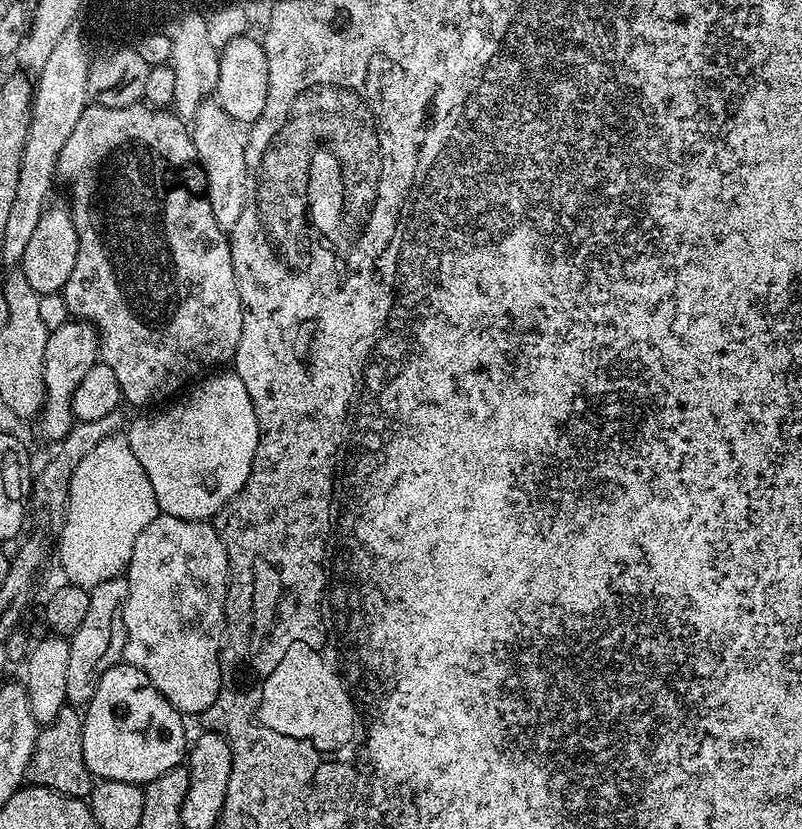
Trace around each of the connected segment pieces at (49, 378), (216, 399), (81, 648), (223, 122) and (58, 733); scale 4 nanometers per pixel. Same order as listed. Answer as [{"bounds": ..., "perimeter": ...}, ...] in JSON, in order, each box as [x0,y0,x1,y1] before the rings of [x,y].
[{"bounds":[38,318,100,442],"perimeter":[[[70,318],[62,326],[51,329],[46,338],[44,351],[44,404],[40,407],[38,421],[40,432],[51,442],[59,442],[71,430],[74,417],[72,398],[78,382],[90,371],[90,366],[98,363],[100,338],[91,324]]]},{"bounds":[126,370,260,522],"perimeter":[[[220,370],[205,375],[199,384],[200,388],[194,389],[185,400],[177,399],[172,402],[177,404],[164,406],[169,408],[161,407],[137,415],[140,417],[127,425],[126,435],[130,450],[134,450],[134,458],[138,458],[142,470],[146,470],[146,478],[150,478],[150,486],[154,486],[154,498],[161,513],[183,520],[208,522],[240,493],[242,486],[246,486],[246,478],[250,478],[254,454],[260,441],[260,420],[254,414],[250,394],[246,386],[242,386],[242,378],[238,378],[235,371]]]},{"bounds":[66,575,128,706],"perimeter":[[[123,575],[102,582],[90,589],[90,610],[82,618],[82,626],[68,640],[70,662],[66,666],[66,694],[68,704],[86,706],[98,690],[98,682],[106,670],[121,663],[126,642],[124,607],[128,597],[128,581]]]},{"bounds":[190,98,246,230],"perimeter":[[[209,98],[198,108],[190,128],[201,171],[206,176],[206,195],[215,221],[225,230],[237,224],[245,208],[246,162],[244,142],[236,122],[220,108],[219,101]]]},{"bounds":[27,706,94,797],"perimeter":[[[72,706],[58,710],[58,716],[39,729],[27,771],[27,779],[35,787],[49,788],[64,796],[91,797],[94,777],[82,754],[83,729],[84,717]]]}]

